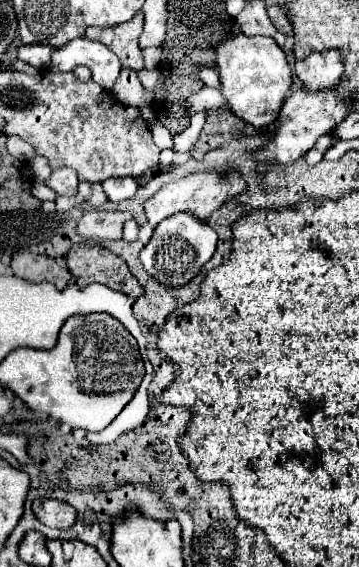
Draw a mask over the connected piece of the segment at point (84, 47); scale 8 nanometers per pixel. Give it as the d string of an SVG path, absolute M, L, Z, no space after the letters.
M78 37L68 41L52 55L50 69L52 71L72 71L76 65L86 65L92 71L92 79L102 89L112 89L120 75L118 57L102 43L90 41L86 37Z

